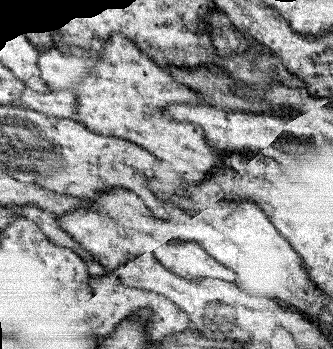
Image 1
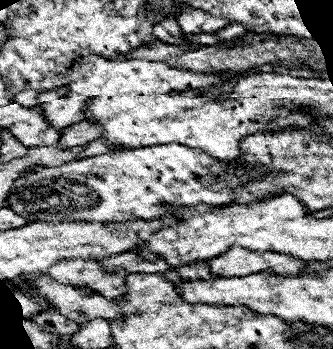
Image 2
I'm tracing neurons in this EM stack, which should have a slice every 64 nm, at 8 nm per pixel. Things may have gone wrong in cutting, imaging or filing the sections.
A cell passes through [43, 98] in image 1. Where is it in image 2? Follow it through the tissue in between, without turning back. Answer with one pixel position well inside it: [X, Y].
[83, 133]

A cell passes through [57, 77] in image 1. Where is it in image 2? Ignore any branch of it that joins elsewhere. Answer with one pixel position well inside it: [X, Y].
[62, 109]

